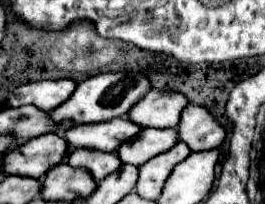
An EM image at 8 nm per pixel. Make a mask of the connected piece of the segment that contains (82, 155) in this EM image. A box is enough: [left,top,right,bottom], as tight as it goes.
[67,148,121,182]

